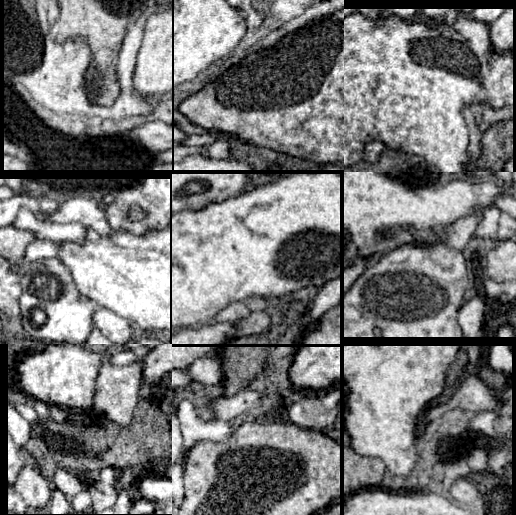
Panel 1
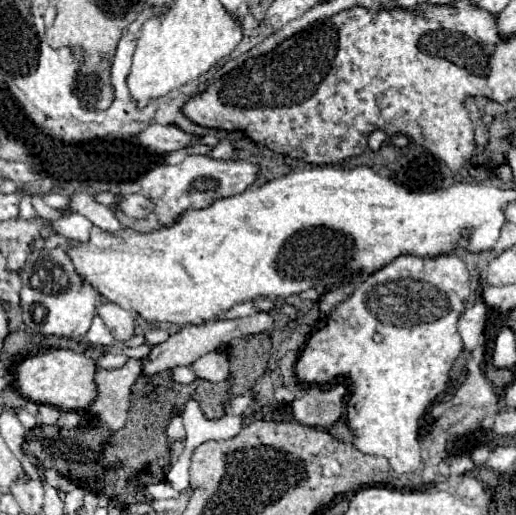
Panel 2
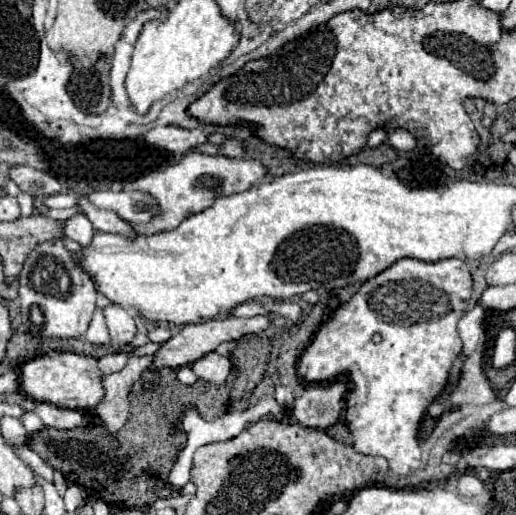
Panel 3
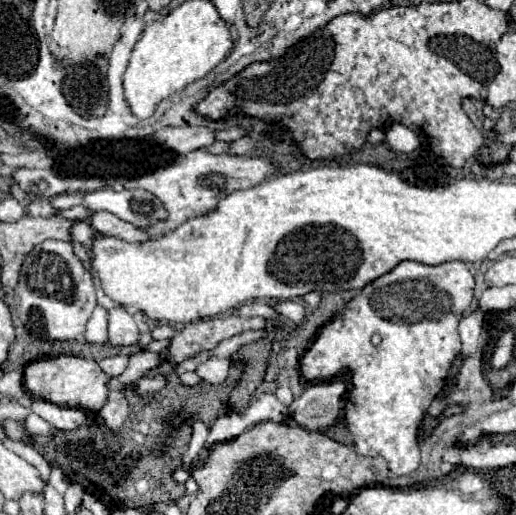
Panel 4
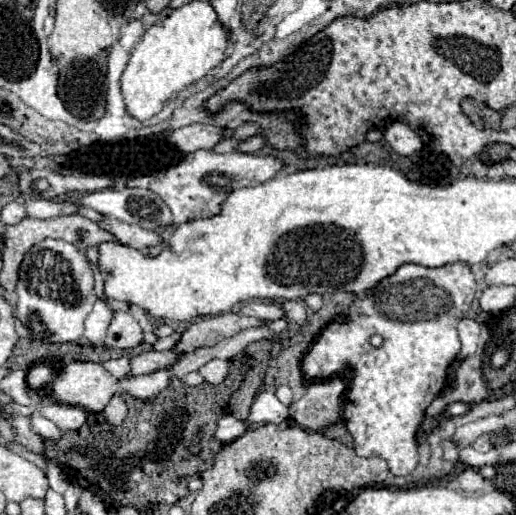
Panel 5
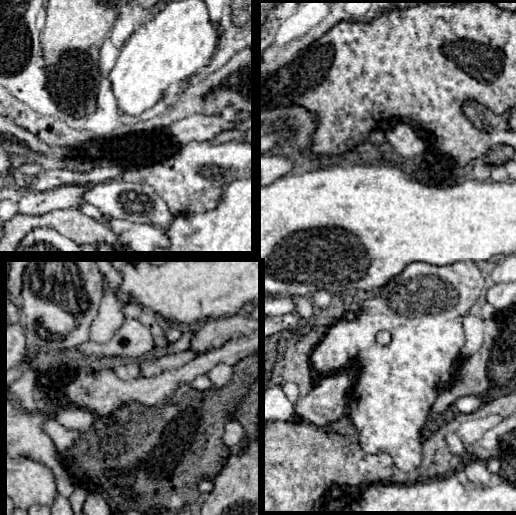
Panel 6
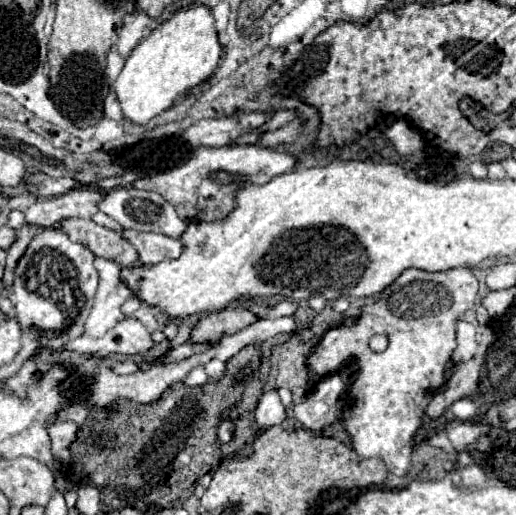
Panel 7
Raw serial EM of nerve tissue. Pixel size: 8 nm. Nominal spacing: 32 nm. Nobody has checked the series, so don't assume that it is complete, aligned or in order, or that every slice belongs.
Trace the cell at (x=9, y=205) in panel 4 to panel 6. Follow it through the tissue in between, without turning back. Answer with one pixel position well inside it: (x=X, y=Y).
(x=7, y=208)

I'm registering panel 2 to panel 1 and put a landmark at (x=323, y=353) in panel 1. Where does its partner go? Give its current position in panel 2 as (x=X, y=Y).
(x=328, y=350)

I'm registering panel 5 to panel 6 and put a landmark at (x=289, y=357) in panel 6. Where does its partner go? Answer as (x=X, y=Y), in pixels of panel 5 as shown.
(x=283, y=361)

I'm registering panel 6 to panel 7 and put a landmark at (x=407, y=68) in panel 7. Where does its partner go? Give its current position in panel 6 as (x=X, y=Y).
(x=409, y=70)

